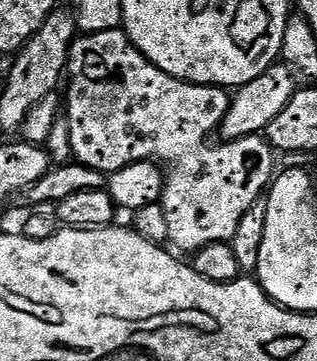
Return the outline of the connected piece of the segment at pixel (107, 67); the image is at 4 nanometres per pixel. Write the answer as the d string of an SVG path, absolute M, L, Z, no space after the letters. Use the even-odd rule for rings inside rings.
M113 29L112 31L100 31L99 33L87 33L79 36L73 47L70 48L70 63L68 66L68 85L70 81L70 90L66 93L66 105L70 108L68 118L70 121L70 142L72 143L72 151L74 152L73 160L80 165L86 165L90 169L95 169L104 174L111 174L122 169L126 165L130 165L136 159L153 159L155 162L161 163L168 172L165 174L166 185L162 189L161 205L168 215L168 235L170 236L169 244L173 246L179 254L187 253L193 255L198 250L208 247L212 243L220 243L221 241L229 243L236 235L236 227L240 227L240 219L247 213L248 207L252 207L252 203L256 203L267 192L268 186L271 184L272 178L275 176L274 157L275 150L270 148L270 142L265 136L245 137L244 139L236 139L225 143L217 143L218 145L209 145L206 140L210 136L215 136L216 130L221 126L222 121L226 117L226 112L230 110L231 94L225 88L217 85L193 85L190 81L177 81L172 75L168 75L164 71L160 71L150 62L143 53L131 43L130 37L122 29Z

